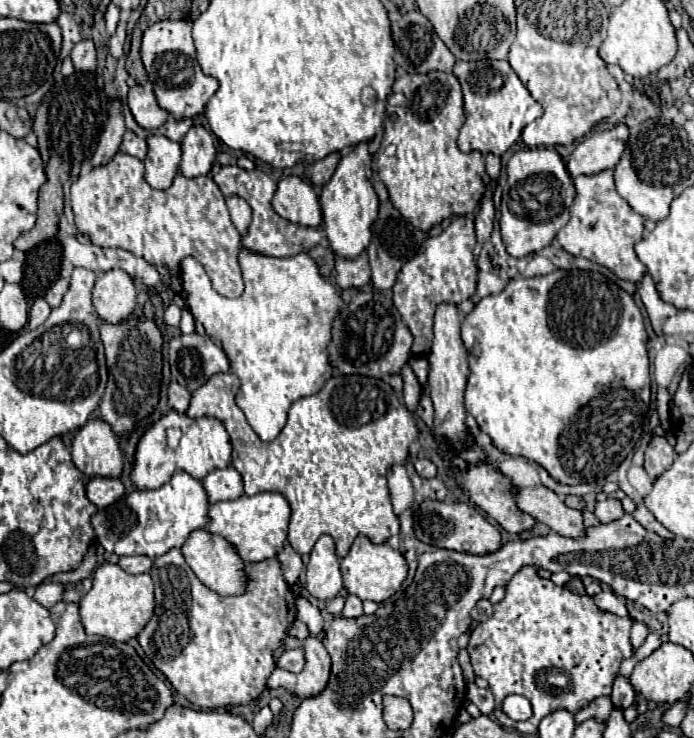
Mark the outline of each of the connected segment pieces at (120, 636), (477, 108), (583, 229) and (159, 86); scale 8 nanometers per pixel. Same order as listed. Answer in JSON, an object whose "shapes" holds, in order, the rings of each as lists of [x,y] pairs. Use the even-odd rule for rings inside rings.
{"shapes":[[[[102,564],[94,570],[92,590],[80,600],[80,618],[88,634],[128,642],[140,634],[154,614],[154,582],[150,574],[132,576],[118,564]]],[[[480,60],[480,62],[456,62],[454,74],[462,82],[466,122],[458,136],[458,148],[462,152],[478,150],[482,154],[502,156],[514,146],[526,124],[542,116],[542,106],[530,96],[528,88],[520,82],[508,60]]],[[[602,170],[598,174],[582,174],[574,178],[576,184],[576,200],[570,208],[568,224],[558,232],[556,240],[562,244],[566,252],[572,256],[588,258],[596,264],[606,266],[618,278],[640,282],[646,272],[646,266],[638,260],[634,252],[634,244],[642,240],[644,234],[644,218],[636,214],[624,198],[614,188],[614,170]]],[[[162,20],[152,24],[142,36],[142,62],[154,84],[154,94],[158,104],[168,110],[174,118],[194,118],[198,116],[212,94],[218,90],[218,80],[202,72],[196,60],[194,40],[190,36],[192,20]]]]}

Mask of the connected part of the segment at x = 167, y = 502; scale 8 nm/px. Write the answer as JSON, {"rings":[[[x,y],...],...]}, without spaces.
{"rings":[[[178,470],[166,486],[132,492],[110,508],[98,510],[98,514],[92,518],[96,538],[108,552],[116,552],[118,556],[146,554],[150,558],[162,556],[166,550],[180,548],[190,532],[204,528],[208,522],[206,490],[200,480],[192,478],[184,470]]]}

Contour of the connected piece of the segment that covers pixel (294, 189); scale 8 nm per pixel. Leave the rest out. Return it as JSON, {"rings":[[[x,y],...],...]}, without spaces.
{"rings":[[[286,176],[278,180],[272,198],[272,208],[278,216],[294,224],[312,228],[322,226],[322,208],[318,196],[312,186],[298,176]]]}

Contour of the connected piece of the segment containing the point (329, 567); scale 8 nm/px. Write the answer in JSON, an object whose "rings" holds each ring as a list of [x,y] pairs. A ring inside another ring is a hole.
{"rings":[[[322,536],[312,552],[306,566],[306,590],[318,600],[330,600],[342,590],[340,560],[334,550],[332,536]]]}

